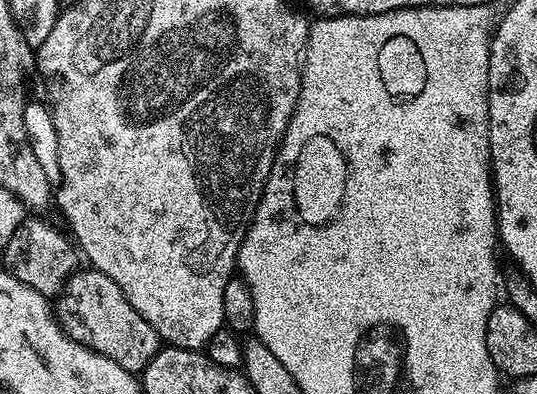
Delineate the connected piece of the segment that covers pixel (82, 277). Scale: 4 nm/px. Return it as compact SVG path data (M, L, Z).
M94 268L76 269L67 277L57 297L53 302L53 313L59 327L69 335L74 342L121 364L133 375L138 375L151 363L153 356L161 349L159 333L129 304L125 292L105 276L105 272Z

